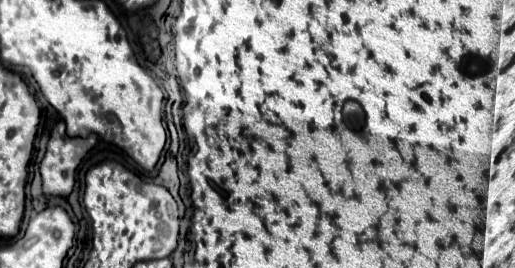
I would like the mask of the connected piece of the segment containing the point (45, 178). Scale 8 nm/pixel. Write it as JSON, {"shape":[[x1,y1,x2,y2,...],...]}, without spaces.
{"shape":[[58,121,50,133,48,149,40,163,44,195,68,197,76,183,76,169,96,143,96,135,86,139,68,137,64,131,64,121]]}

